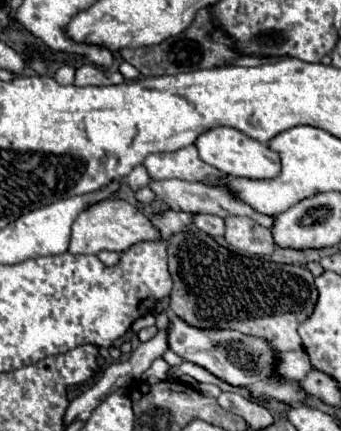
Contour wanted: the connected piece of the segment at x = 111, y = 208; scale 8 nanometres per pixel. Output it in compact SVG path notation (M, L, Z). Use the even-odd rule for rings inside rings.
M105 199L101 203L95 203L87 207L73 223L73 235L71 235L71 253L91 253L97 255L99 251L117 251L123 253L131 245L141 241L161 241L159 229L153 227L153 223L139 213L133 205L121 199Z

